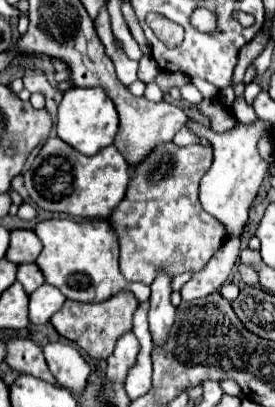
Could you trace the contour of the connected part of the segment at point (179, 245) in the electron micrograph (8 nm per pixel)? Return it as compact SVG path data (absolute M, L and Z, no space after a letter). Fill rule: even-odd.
M197 143L179 150L153 150L135 168L135 174L131 174L131 182L123 202L111 214L111 226L115 226L119 236L119 246L121 246L119 268L127 280L151 282L159 268L165 268L171 274L181 274L187 270L199 272L219 250L219 246L227 238L227 230L223 230L223 224L211 214L207 214L197 200L199 180L209 170L211 162L213 162L211 145L203 146Z

